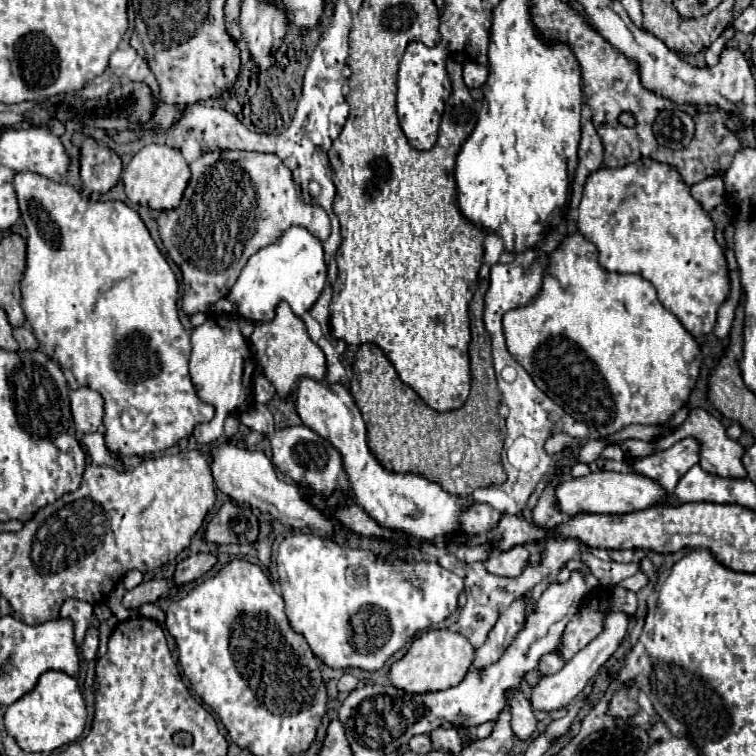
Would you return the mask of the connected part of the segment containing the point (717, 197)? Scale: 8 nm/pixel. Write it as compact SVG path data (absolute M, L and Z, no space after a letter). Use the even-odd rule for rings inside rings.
M709 177L709 179L701 181L699 185L693 185L691 193L697 201L701 201L701 205L707 211L713 211L717 205L725 203L725 189L723 189L721 177Z

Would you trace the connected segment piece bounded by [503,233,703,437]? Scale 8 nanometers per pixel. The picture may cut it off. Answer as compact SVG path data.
M581 233L565 237L565 241L559 245L559 249L551 253L551 267L545 275L541 293L537 295L537 299L531 305L509 311L503 317L503 329L505 329L509 351L527 369L527 373L533 377L535 385L545 395L549 395L557 405L561 405L573 419L585 423L589 429L595 427L601 437L613 435L613 433L621 431L627 425L633 425L633 423L641 423L641 425L663 425L663 423L667 423L673 417L673 413L679 411L687 403L691 389L695 387L695 383L699 379L701 363L703 363L703 355L701 355L701 349L699 349L695 337L681 325L681 321L669 309L665 309L661 305L661 301L657 299L655 287L647 279L643 279L641 275L619 275L619 273L609 273L609 271L601 269L599 263L597 263L597 247L591 241L587 241Z

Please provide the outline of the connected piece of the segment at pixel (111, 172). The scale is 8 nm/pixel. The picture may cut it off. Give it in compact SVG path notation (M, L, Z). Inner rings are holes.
M81 133L73 135L73 143L81 147L81 179L89 191L103 195L119 183L123 165L115 151L101 147L95 139Z

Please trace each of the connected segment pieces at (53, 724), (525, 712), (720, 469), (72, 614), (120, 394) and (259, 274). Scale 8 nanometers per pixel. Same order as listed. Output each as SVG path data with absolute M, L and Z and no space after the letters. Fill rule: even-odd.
M45 671L39 677L37 685L29 693L25 693L21 699L17 699L15 703L11 703L5 709L5 729L7 729L7 733L17 741L17 745L23 751L37 751L37 753L41 753L41 751L51 753L51 751L59 749L61 745L73 743L83 733L86 720L86 704L81 691L79 691L78 682L63 671Z
M511 689L505 693L505 699L507 699L507 707L511 711L511 727L513 727L515 735L519 739L529 739L535 731L537 719L533 715L527 695L523 693L523 689Z
M691 409L687 421L685 421L681 427L677 427L669 437L663 437L663 439L657 439L657 441L655 441L657 451L669 449L671 445L675 445L677 441L681 441L681 439L685 439L685 437L697 437L697 439L701 441L701 461L699 461L699 465L701 465L707 473L719 475L719 477L729 477L729 479L743 479L743 477L747 477L747 471L745 471L743 463L741 463L741 457L743 457L745 449L741 447L739 441L729 439L727 433L725 433L723 423L721 423L717 417L709 415L705 409Z
M69 599L63 603L61 607L61 617L65 619L71 619L73 625L75 625L75 643L77 647L83 643L83 637L85 637L85 631L87 627L91 625L91 619L93 619L93 607L85 601L75 601L75 599Z
M37 173L15 175L15 191L17 191L17 199L19 199L19 207L21 207L21 213L23 213L25 227L27 227L27 233L29 233L29 239L27 239L27 269L25 269L25 277L21 281L21 295L23 295L21 307L23 307L25 319L31 325L39 343L43 345L45 353L61 367L69 387L76 390L85 385L91 387L93 391L97 391L103 397L103 401L105 401L103 425L105 425L105 443L107 443L109 453L117 455L119 459L131 457L131 455L141 457L148 453L157 453L190 436L198 424L210 421L215 411L211 405L205 405L197 397L197 391L191 383L189 369L187 369L189 355L191 355L191 343L189 343L189 335L183 329L179 315L177 315L177 295L179 295L177 277L171 271L165 257L161 255L161 251L157 249L155 241L151 239L151 235L149 235L145 223L141 221L141 217L137 215L137 211L133 211L131 207L127 207L121 201L91 201L91 199L83 197L79 191L75 191L71 185L49 181L41 175L37 175ZM127 365L131 365L133 367L131 371L139 377L127 379Z
M291 227L283 233L283 237L277 243L267 245L249 257L227 299L235 303L239 313L251 323L271 321L281 301L289 303L291 311L297 317L301 317L305 311L313 307L313 303L321 295L325 279L327 265L323 259L321 241L317 241L307 229Z

